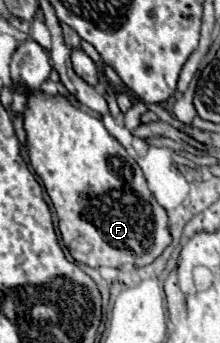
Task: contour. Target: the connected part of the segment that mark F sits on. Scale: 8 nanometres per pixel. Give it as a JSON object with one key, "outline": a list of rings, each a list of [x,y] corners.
{"outline":[[[38,92],[28,96],[28,106],[24,110],[24,128],[28,134],[30,164],[42,178],[44,188],[52,198],[60,222],[62,240],[76,262],[88,264],[92,268],[122,264],[148,266],[164,252],[164,248],[172,242],[166,210],[160,208],[160,204],[148,190],[148,184],[136,160],[114,136],[108,134],[98,116],[72,106],[62,96],[46,96]]]}

